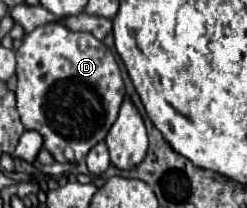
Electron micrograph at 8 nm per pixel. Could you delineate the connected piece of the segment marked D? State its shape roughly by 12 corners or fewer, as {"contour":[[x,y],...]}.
{"contour":[[64,23],[16,51],[16,109],[58,163],[126,97],[112,51]]}

